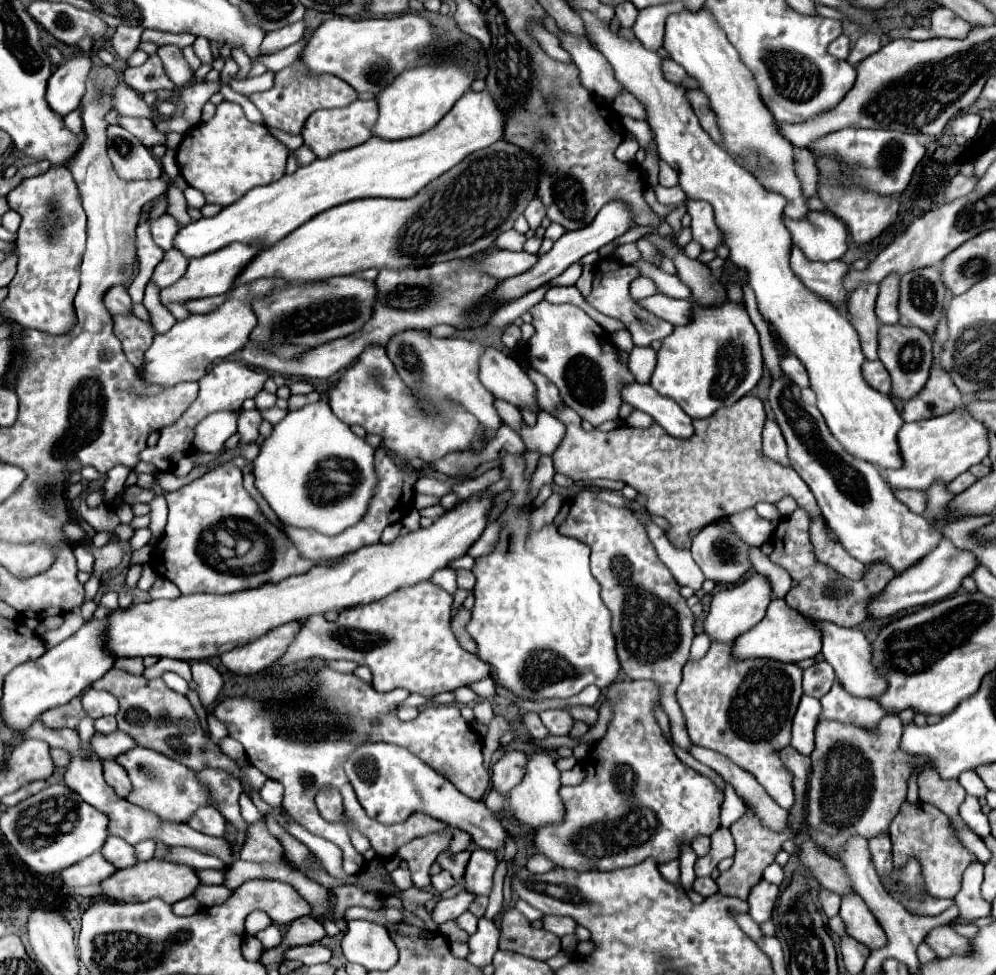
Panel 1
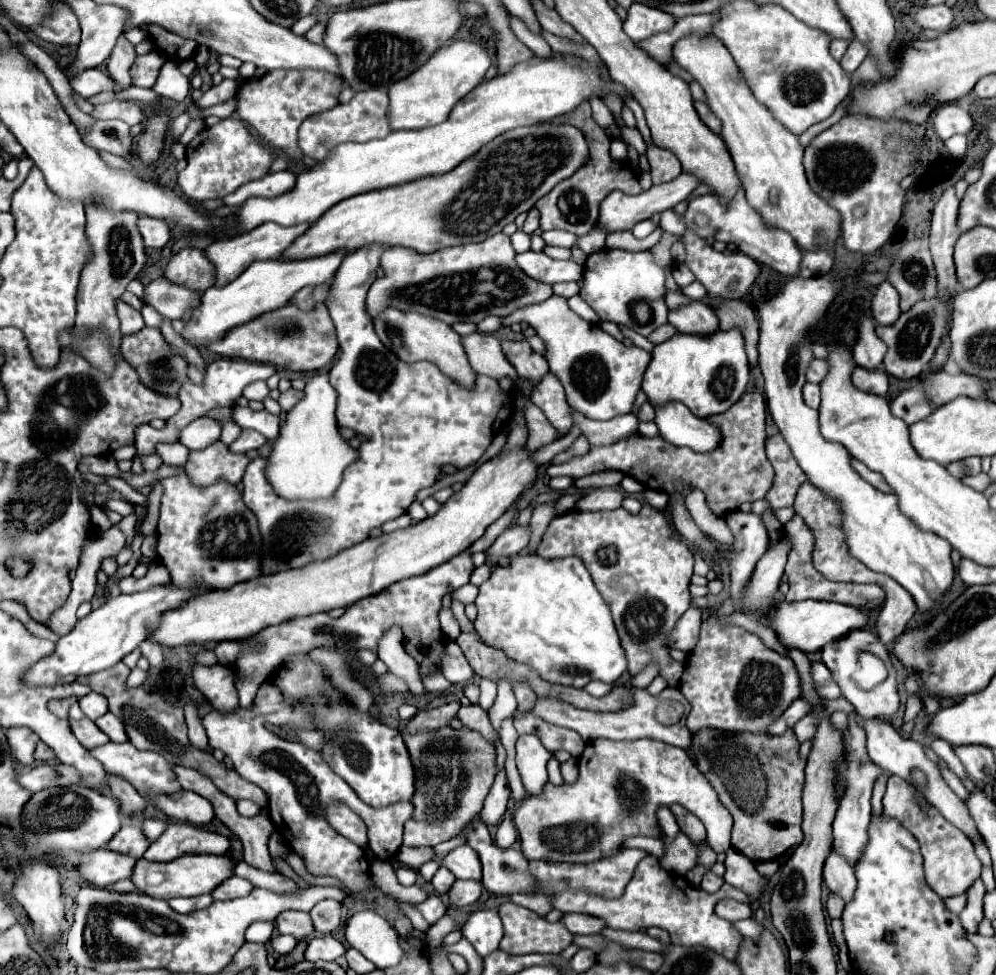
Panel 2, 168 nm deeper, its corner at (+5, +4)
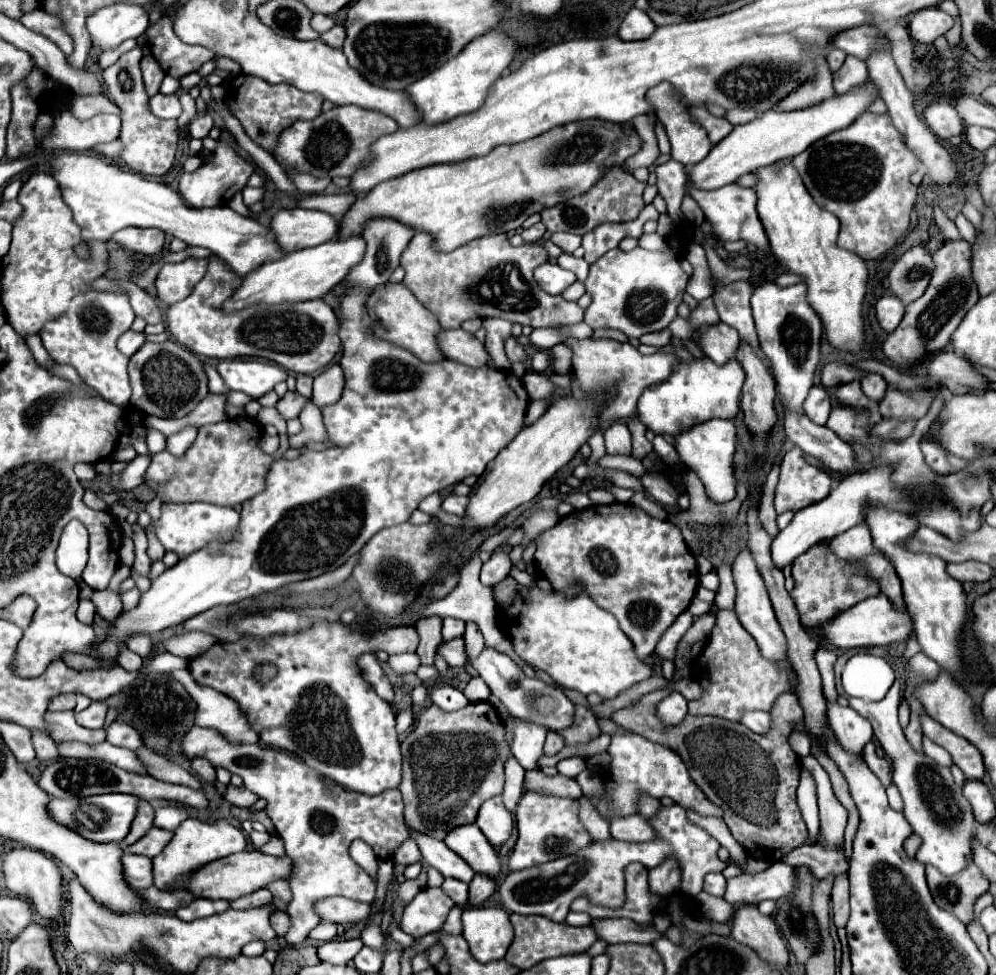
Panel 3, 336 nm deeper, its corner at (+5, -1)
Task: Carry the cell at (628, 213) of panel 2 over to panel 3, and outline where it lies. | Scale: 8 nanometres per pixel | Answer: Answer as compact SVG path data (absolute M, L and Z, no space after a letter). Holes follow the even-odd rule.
M865 81L861 87L855 87L843 95L817 103L815 107L805 107L799 111L767 111L751 123L733 127L733 131L723 141L719 141L701 163L691 167L689 181L699 189L717 189L737 181L741 175L761 169L763 165L767 167L775 161L791 159L805 151L811 143L819 141L823 135L849 127L859 115L863 115L869 109L869 105L877 97L879 91L875 91L875 85Z

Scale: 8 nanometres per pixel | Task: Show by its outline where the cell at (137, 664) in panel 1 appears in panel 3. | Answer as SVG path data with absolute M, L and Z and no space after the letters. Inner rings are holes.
M119 647L119 661L117 661L123 669L127 669L127 671L139 671L141 669L141 665L143 665L143 661L141 661L141 657L137 655L137 653L133 653L129 647Z

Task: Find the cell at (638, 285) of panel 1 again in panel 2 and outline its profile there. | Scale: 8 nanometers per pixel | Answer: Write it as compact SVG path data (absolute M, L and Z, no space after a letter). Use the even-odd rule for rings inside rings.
M667 290L665 294L665 302L670 310L675 310L682 305L688 304L691 300L679 292L674 293L673 291Z

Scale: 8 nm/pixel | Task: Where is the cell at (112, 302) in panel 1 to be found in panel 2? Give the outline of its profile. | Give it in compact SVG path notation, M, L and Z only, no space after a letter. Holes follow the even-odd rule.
M123 300L117 302L115 310L117 310L117 316L119 316L119 320L121 320L121 334L123 334L123 336L133 334L133 332L139 332L139 330L145 326L139 310L131 308L131 306L125 304Z

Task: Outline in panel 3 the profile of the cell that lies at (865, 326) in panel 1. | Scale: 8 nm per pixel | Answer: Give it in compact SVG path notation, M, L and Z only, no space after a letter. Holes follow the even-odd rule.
M869 373L867 377L861 379L861 387L863 387L863 393L873 399L873 401L881 401L883 395L885 395L885 389L887 389L887 383L881 375L877 373Z

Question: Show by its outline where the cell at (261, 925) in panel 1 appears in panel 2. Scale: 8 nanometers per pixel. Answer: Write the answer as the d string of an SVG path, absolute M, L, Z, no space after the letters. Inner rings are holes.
M253 922L245 932L245 940L265 944L271 938L271 932L273 932L273 922Z

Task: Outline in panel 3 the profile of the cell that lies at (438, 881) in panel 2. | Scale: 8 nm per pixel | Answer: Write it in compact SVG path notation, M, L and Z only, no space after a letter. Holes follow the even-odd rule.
M447 877L445 881L443 881L443 885L441 885L441 889L457 903L457 905L467 905L467 891L469 891L469 885L467 883L463 883L463 881L459 881L459 879L451 879L451 877Z

